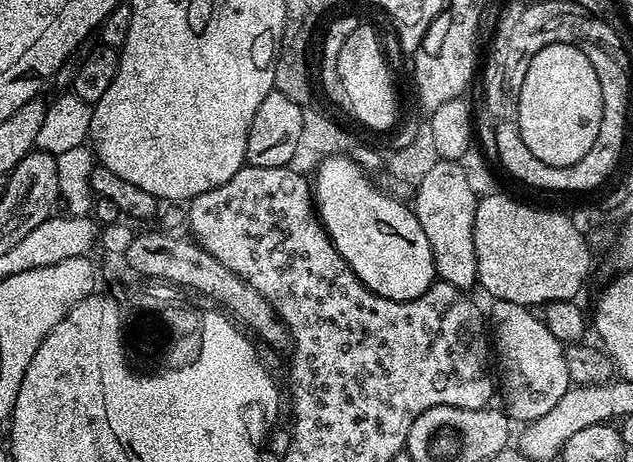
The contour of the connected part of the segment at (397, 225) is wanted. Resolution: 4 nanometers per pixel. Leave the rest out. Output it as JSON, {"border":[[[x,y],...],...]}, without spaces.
{"border":[[[331,153],[313,171],[313,194],[315,209],[327,236],[333,241],[337,253],[353,269],[353,273],[370,291],[393,301],[409,301],[421,297],[436,282],[433,249],[429,249],[429,237],[425,237],[425,229],[421,229],[421,221],[417,221],[414,210],[407,207],[399,199],[378,191],[367,180],[368,172],[349,159],[343,153]]]}

